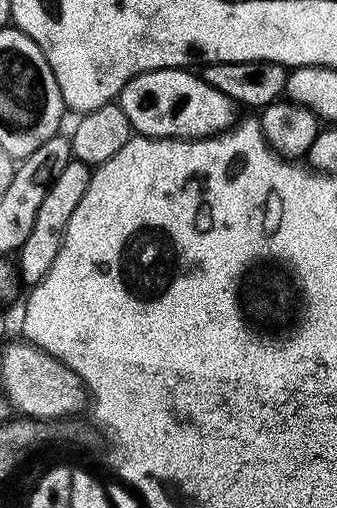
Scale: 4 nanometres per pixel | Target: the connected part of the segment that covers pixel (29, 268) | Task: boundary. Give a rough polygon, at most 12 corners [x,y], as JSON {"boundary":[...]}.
{"boundary":[[72,159],[50,185],[18,252],[28,285],[46,277],[92,171]]}

